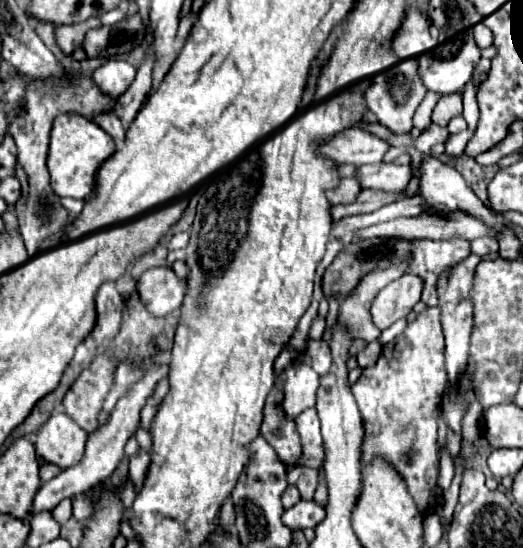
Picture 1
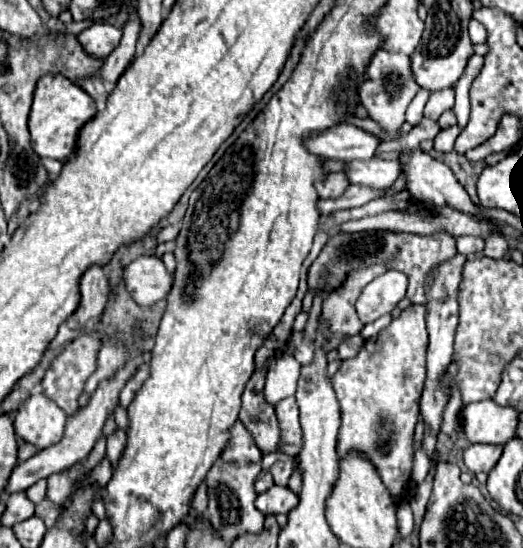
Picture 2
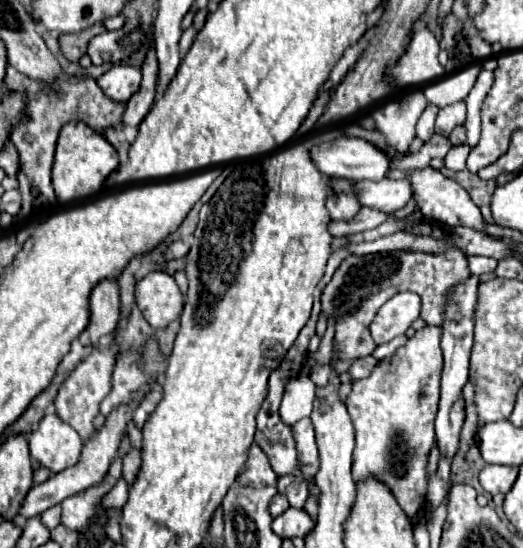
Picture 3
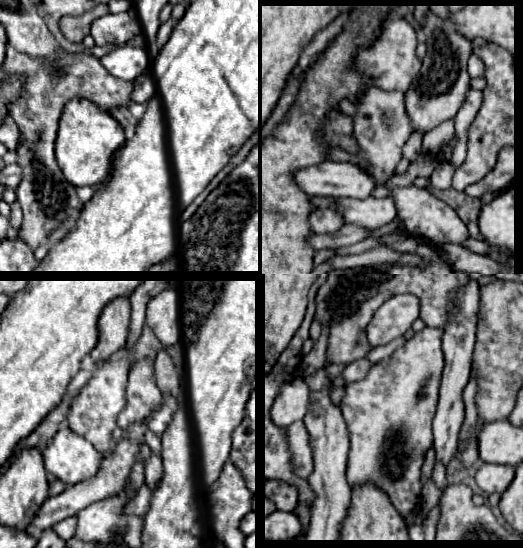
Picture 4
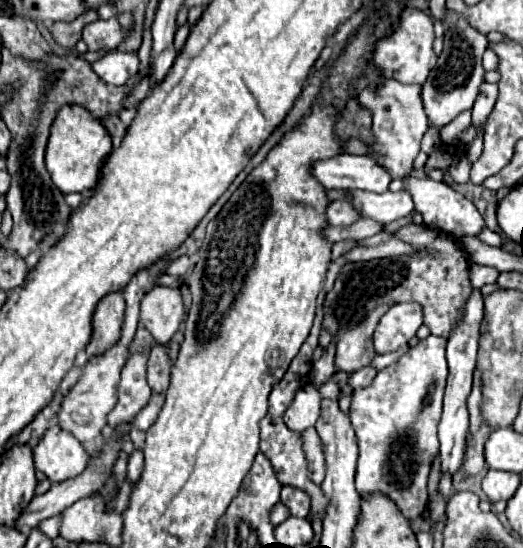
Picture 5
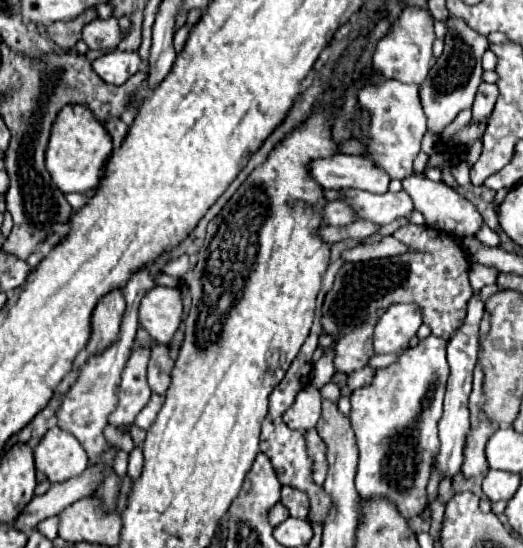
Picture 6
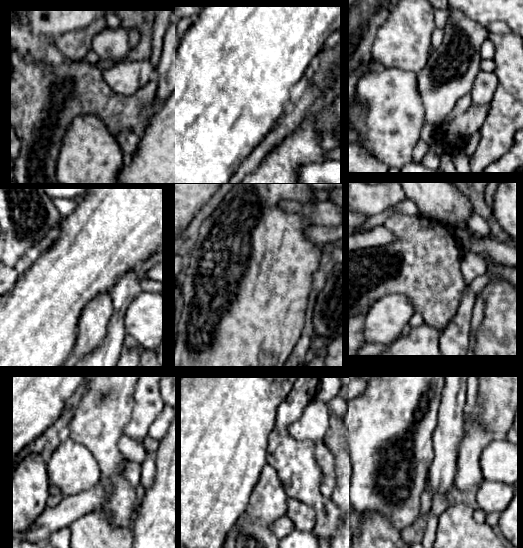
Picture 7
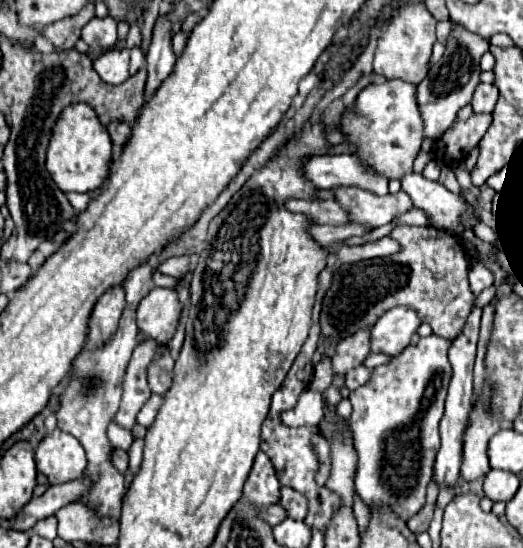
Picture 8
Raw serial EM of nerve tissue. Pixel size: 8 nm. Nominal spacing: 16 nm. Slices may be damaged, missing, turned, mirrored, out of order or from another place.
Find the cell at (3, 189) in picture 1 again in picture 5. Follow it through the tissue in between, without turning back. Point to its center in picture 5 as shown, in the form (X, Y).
(0, 182)

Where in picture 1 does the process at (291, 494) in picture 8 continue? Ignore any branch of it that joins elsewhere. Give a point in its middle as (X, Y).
(306, 481)

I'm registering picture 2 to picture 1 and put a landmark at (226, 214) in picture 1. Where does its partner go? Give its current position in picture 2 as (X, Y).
(218, 208)

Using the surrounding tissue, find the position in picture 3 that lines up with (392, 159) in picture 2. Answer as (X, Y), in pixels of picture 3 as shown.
(404, 178)

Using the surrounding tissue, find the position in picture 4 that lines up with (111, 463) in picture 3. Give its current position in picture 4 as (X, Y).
(131, 473)

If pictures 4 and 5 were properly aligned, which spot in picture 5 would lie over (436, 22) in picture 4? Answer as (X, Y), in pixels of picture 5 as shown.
(452, 15)

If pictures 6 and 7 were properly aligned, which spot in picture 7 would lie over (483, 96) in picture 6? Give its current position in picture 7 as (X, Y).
(482, 84)

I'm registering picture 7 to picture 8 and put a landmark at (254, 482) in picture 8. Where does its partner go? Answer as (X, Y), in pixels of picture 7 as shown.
(261, 494)

